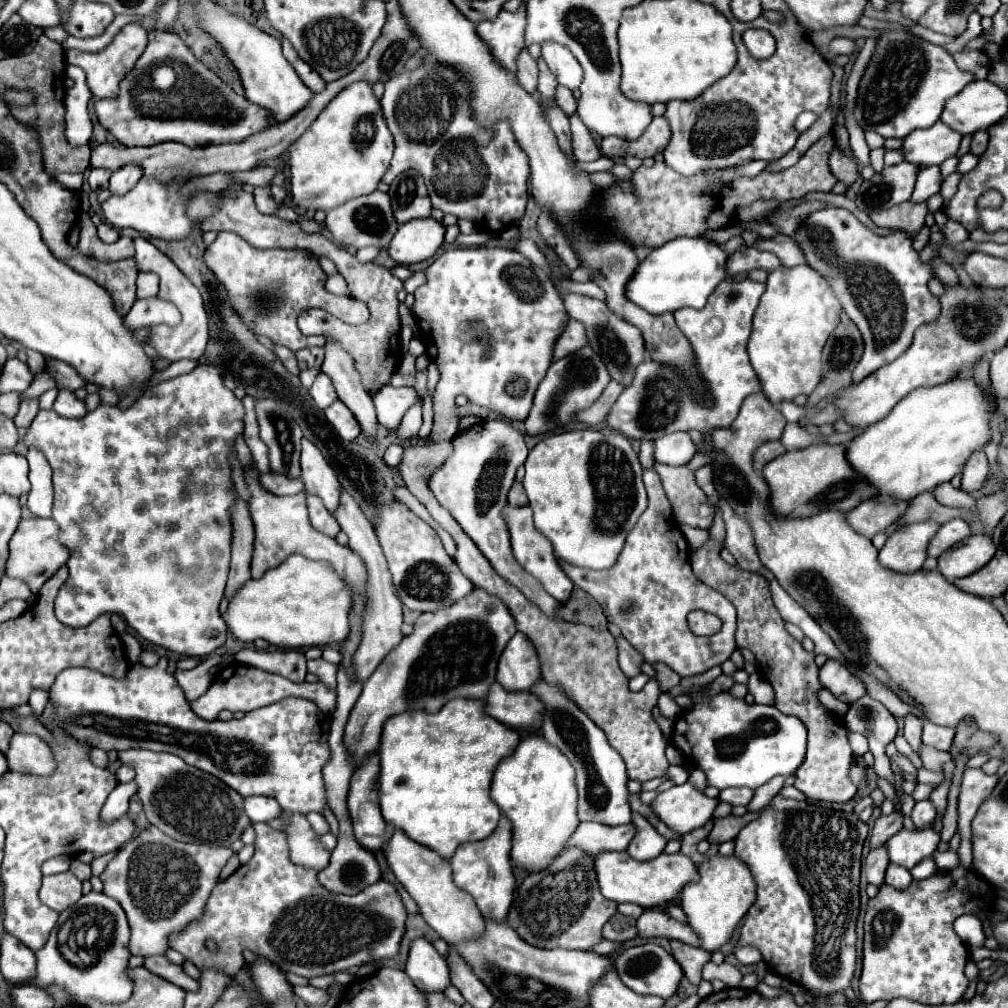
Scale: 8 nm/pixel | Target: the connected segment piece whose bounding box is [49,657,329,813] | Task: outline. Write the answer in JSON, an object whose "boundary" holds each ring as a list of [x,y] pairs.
{"boundary":[[[161,657],[161,661],[155,667],[145,667],[141,663],[131,665],[127,669],[127,677],[123,679],[115,679],[111,675],[103,675],[85,667],[63,669],[51,685],[49,697],[53,703],[53,723],[57,723],[57,727],[71,735],[75,741],[87,743],[89,747],[99,747],[103,751],[123,751],[133,747],[169,751],[181,757],[185,763],[219,777],[231,789],[241,793],[241,797],[275,797],[283,809],[299,813],[323,813],[323,809],[327,807],[321,769],[329,761],[329,717],[325,717],[313,701],[289,697],[269,707],[255,709],[247,713],[243,719],[205,721],[191,711],[189,701],[183,695],[183,689],[179,687],[177,679],[167,671],[165,657]]]}

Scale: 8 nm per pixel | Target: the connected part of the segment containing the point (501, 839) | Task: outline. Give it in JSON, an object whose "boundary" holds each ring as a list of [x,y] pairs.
{"boundary":[[[501,817],[499,827],[491,837],[477,843],[461,845],[451,859],[455,885],[461,891],[467,891],[469,895],[473,895],[483,917],[493,919],[497,923],[507,921],[509,907],[513,903],[513,891],[515,891],[515,875],[513,875],[513,863],[511,863],[509,851],[511,851],[511,825],[507,817]]]}

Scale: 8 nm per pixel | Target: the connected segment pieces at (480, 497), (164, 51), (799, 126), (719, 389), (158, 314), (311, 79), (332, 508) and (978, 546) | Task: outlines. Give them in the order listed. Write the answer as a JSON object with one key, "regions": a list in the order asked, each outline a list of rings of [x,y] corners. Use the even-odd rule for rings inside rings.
{"regions":[[[[493,419],[477,423],[477,427],[459,431],[453,437],[453,453],[437,469],[437,473],[433,473],[433,477],[429,479],[429,489],[433,491],[437,501],[455,517],[461,529],[475,541],[475,545],[489,559],[495,571],[517,589],[521,589],[525,597],[531,597],[531,601],[537,603],[543,613],[555,617],[559,603],[513,557],[509,527],[503,517],[503,511],[507,507],[507,491],[513,485],[517,467],[525,463],[527,453],[529,449],[525,443],[525,431],[517,429],[511,421]]],[[[157,29],[149,33],[149,45],[145,53],[139,57],[137,65],[129,71],[129,75],[125,75],[125,79],[121,81],[119,97],[95,101],[95,111],[97,111],[99,123],[127,147],[151,147],[151,145],[165,143],[165,141],[183,143],[187,147],[205,147],[213,143],[235,143],[253,133],[261,133],[269,125],[269,119],[273,117],[269,109],[261,105],[253,105],[245,97],[239,97],[231,87],[227,87],[221,79],[217,79],[217,75],[211,73],[211,69],[207,69],[201,61],[197,61],[197,57],[189,51],[189,47],[185,47],[185,43],[173,31],[157,31]],[[159,65],[169,65],[177,73],[177,81],[167,91],[153,87],[151,73]]],[[[803,112],[799,115],[795,122],[795,128],[799,133],[807,130],[816,120],[818,116],[812,112]]],[[[727,277],[711,293],[707,305],[701,311],[697,309],[675,311],[677,327],[683,331],[683,335],[691,341],[695,349],[697,369],[703,381],[707,383],[709,393],[715,399],[715,407],[697,405],[689,393],[689,387],[677,375],[675,369],[647,359],[637,367],[633,385],[619,395],[617,403],[613,405],[607,417],[607,425],[613,431],[619,431],[631,439],[645,439],[645,437],[657,439],[663,437],[665,433],[691,431],[691,429],[707,435],[715,427],[729,427],[737,419],[743,399],[751,393],[761,391],[759,379],[749,363],[747,341],[751,333],[753,313],[763,293],[765,293],[765,283],[755,283],[751,279],[735,283],[731,277]]],[[[149,297],[149,299],[135,301],[131,311],[125,315],[123,325],[129,329],[141,329],[159,323],[177,325],[177,321],[181,321],[181,317],[175,305],[171,305],[169,301],[161,301],[159,297]]],[[[283,37],[281,39],[283,41],[283,55],[287,57],[287,61],[295,67],[295,71],[297,71],[297,75],[301,77],[301,81],[313,91],[313,93],[319,93],[323,87],[325,87],[325,81],[321,81],[321,77],[305,63],[305,61],[301,61],[301,57],[295,53],[295,49],[293,49],[293,45]]],[[[307,439],[303,443],[301,453],[301,481],[305,485],[305,491],[311,495],[321,497],[327,511],[333,515],[339,507],[341,497],[341,483],[329,463],[321,457],[321,451]]],[[[971,535],[965,541],[957,543],[957,547],[947,549],[939,557],[937,569],[949,581],[955,581],[985,567],[993,555],[995,555],[995,543],[989,535]]]]}

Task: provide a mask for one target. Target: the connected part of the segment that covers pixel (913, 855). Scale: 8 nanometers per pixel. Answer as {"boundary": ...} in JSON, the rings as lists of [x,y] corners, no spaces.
{"boundary":[[[933,829],[895,833],[887,843],[889,861],[895,865],[903,865],[905,869],[915,867],[919,861],[931,857],[939,845],[939,833]]]}

